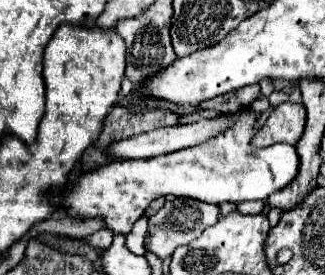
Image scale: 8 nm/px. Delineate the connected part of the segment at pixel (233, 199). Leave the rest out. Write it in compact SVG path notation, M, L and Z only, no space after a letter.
M246 109L232 113L230 115L234 119L234 123L222 131L222 135L208 139L208 143L198 143L194 147L186 147L182 151L174 151L170 155L160 155L154 159L138 159L138 161L112 161L108 165L102 165L94 171L82 171L72 179L72 185L62 189L62 197L60 197L60 207L76 219L92 219L92 217L100 217L106 223L106 229L110 229L112 233L120 233L120 235L128 235L132 225L140 219L140 215L146 211L146 207L150 205L152 199L158 197L166 197L166 195L174 195L174 197L188 197L188 199L196 199L202 203L242 203L248 199L262 199L266 201L274 191L286 187L286 183L290 183L296 173L298 173L298 155L296 149L288 143L276 143L270 145L266 149L256 149L250 147L250 139L252 139L252 131L256 131L256 115L246 115Z

